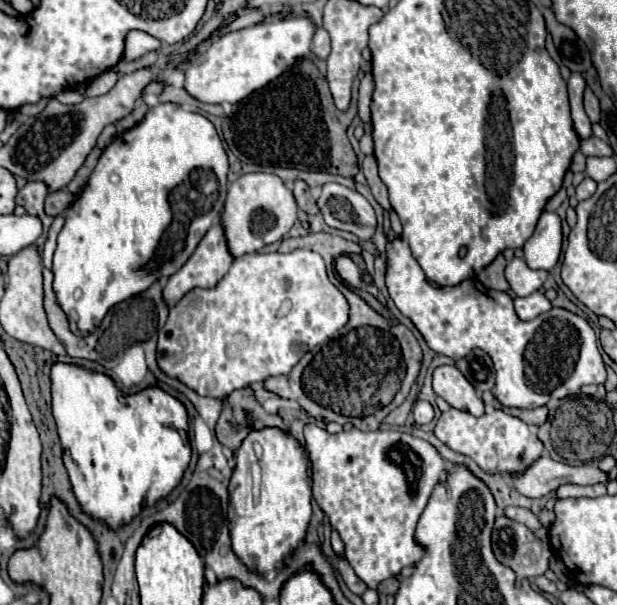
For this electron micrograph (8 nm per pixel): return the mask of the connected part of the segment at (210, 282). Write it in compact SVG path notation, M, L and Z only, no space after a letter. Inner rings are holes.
M217 223L205 233L185 265L169 277L163 291L165 301L173 307L193 287L213 287L229 271L231 263L233 255L225 243L223 227Z

